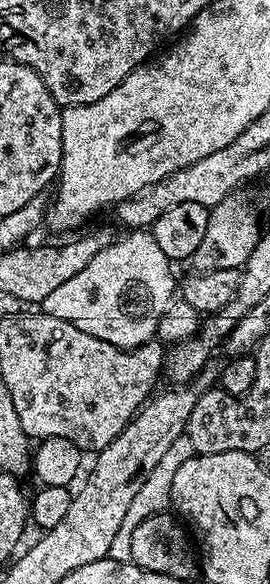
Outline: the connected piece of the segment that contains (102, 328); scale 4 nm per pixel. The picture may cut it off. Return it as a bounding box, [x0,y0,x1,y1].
[41,230,177,348]

